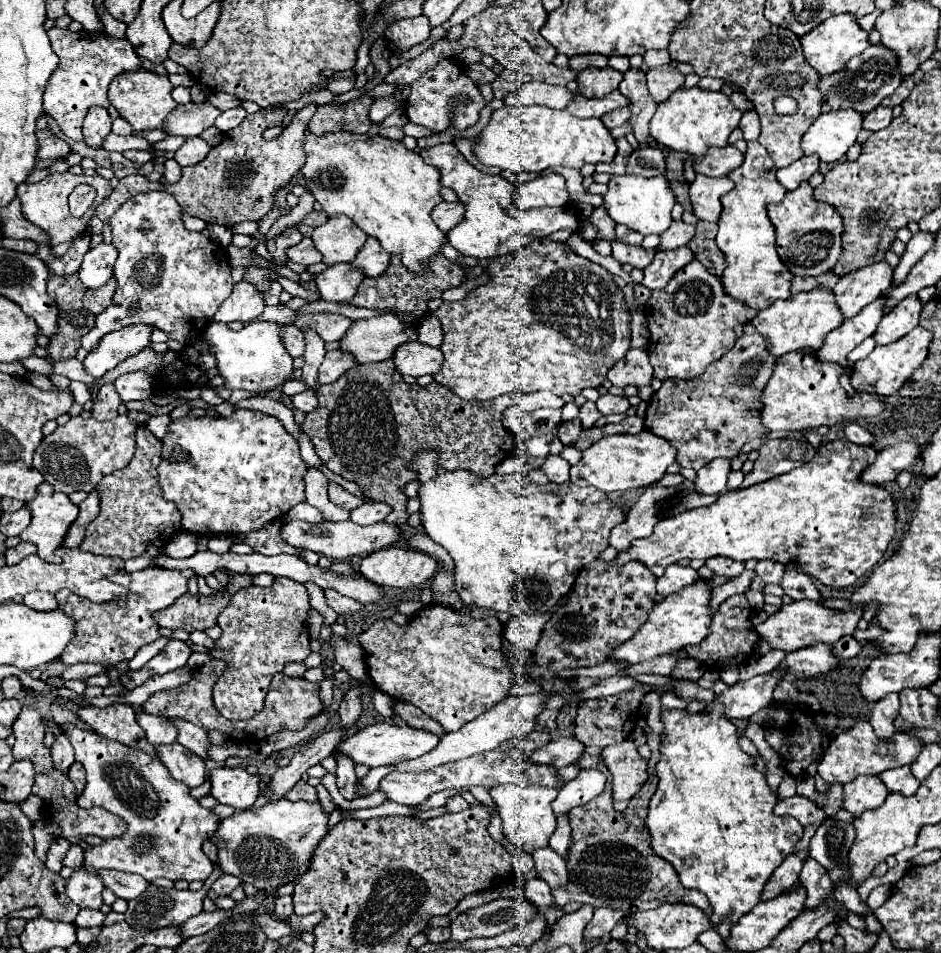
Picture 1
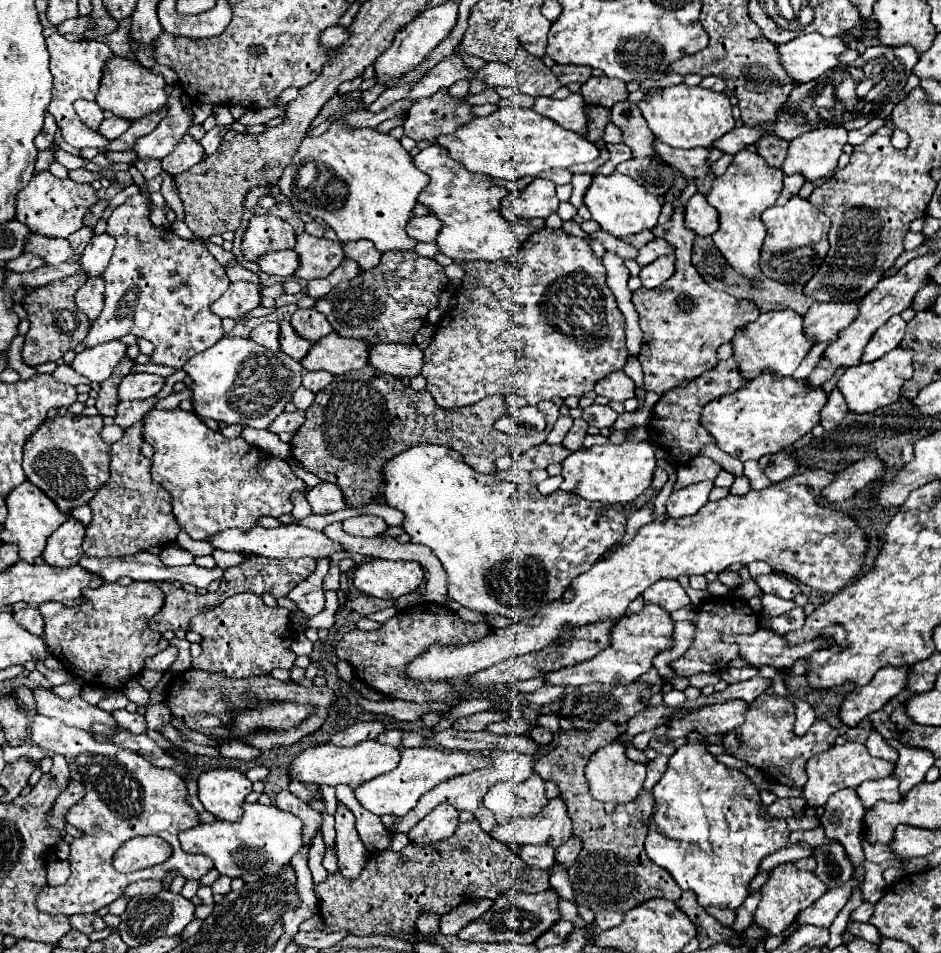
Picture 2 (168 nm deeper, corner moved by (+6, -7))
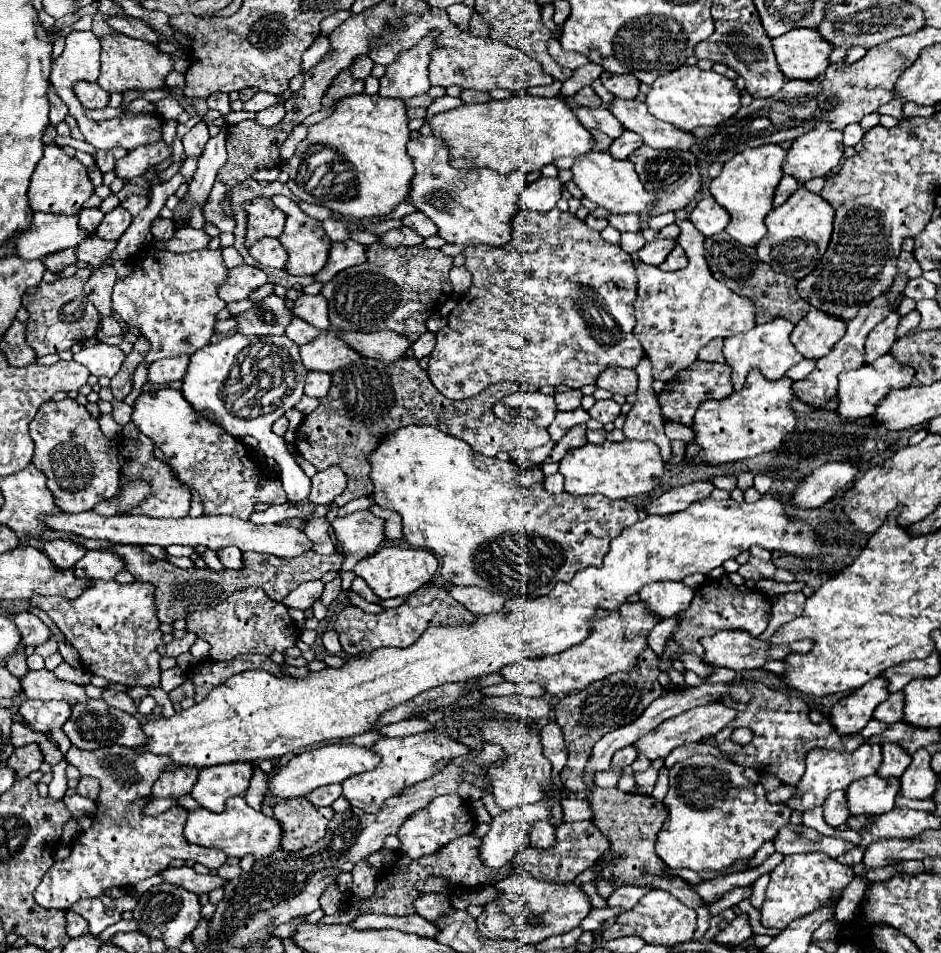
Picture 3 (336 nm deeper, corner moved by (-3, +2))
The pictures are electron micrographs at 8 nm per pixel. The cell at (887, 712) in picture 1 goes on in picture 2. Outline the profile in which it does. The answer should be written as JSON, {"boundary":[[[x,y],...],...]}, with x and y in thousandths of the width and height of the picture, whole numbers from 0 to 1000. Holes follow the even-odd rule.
{"boundary":[[[932,766],[926,768],[926,772],[923,772],[923,776],[921,776],[919,783],[921,783],[921,787],[926,789],[926,793],[938,795],[938,797],[943,797],[943,800],[947,800],[947,802],[953,800],[953,787],[947,785],[947,783],[943,781],[943,776],[938,776],[938,772],[936,772]]]}

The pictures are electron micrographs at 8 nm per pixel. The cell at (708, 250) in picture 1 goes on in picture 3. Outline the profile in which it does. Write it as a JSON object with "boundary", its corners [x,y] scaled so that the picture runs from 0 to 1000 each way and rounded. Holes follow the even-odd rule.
{"boundary":[[[767,242],[759,249],[750,249],[748,263],[750,263],[750,274],[757,289],[765,297],[776,301],[784,310],[795,312],[803,320],[803,339],[816,339],[823,333],[835,333],[837,337],[848,339],[861,324],[861,318],[857,318],[857,314],[852,314],[846,305],[848,295],[844,291],[827,289],[825,284],[820,284],[818,278],[812,278],[803,270],[801,259],[791,259],[784,253],[780,253],[774,244]]]}

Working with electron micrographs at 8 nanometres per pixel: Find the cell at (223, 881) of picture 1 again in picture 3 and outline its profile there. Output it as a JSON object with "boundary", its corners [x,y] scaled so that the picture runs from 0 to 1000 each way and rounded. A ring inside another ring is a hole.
{"boundary":[[[242,899],[240,901],[240,906],[232,912],[232,918],[236,920],[236,922],[240,922],[240,924],[244,924],[244,922],[251,922],[255,916],[257,916],[257,912],[255,912],[255,901],[249,901],[249,899]]]}

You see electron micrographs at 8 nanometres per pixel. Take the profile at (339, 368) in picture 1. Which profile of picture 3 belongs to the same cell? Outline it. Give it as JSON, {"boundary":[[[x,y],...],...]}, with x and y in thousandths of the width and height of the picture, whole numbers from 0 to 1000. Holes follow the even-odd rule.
{"boundary":[[[327,389],[327,398],[323,404],[323,412],[329,417],[338,417],[342,419],[349,412],[351,406],[351,393],[346,393],[344,389]]]}

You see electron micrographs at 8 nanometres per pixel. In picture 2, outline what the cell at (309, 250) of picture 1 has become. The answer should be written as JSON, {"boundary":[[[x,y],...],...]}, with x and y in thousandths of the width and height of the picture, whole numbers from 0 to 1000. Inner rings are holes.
{"boundary":[[[299,262],[299,264],[284,264],[273,273],[275,281],[282,288],[292,290],[311,290],[316,283],[316,267],[311,262]]]}

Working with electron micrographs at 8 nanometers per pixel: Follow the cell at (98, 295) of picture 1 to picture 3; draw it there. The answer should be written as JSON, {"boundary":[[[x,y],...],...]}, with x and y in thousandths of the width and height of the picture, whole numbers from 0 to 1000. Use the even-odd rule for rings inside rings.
{"boundary":[[[108,280],[98,286],[98,291],[89,299],[91,312],[100,318],[106,331],[119,331],[117,322],[117,310],[119,301],[123,297],[123,282],[121,280]]]}

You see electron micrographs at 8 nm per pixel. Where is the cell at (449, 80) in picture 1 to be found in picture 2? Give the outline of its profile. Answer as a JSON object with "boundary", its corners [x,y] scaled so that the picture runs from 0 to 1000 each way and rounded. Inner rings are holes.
{"boundary":[[[464,97],[464,101],[456,101],[452,105],[443,105],[430,124],[430,143],[439,147],[462,147],[467,141],[479,141],[486,136],[486,132],[498,128],[503,124],[501,111],[492,109],[490,103],[479,103],[477,97]]]}

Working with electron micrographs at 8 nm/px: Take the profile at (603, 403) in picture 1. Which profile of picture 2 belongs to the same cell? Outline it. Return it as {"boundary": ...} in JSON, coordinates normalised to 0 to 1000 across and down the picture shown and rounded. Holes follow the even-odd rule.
{"boundary":[[[628,424],[626,428],[620,430],[620,441],[626,447],[632,449],[649,449],[651,443],[656,441],[656,432],[651,432],[647,426],[637,426],[637,424]]]}

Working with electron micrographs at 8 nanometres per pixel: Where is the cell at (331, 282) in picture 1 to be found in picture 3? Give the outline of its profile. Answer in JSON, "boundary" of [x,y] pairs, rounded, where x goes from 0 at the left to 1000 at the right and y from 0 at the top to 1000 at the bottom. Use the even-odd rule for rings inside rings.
{"boundary":[[[370,251],[363,255],[353,255],[351,261],[351,272],[346,276],[346,280],[336,286],[336,295],[338,297],[349,297],[359,284],[376,280],[376,278],[385,278],[389,274],[389,259],[385,259],[383,255]]]}

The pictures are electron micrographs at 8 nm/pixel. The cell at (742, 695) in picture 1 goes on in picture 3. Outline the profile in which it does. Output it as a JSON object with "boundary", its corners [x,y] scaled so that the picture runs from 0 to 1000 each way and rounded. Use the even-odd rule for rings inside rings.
{"boundary":[[[755,738],[755,740],[746,740],[746,742],[738,742],[725,750],[718,750],[714,754],[708,754],[706,759],[701,759],[695,767],[691,767],[689,771],[684,771],[682,775],[678,775],[674,782],[678,784],[680,792],[687,792],[689,796],[699,796],[699,794],[708,794],[716,784],[723,784],[727,780],[735,780],[735,778],[746,778],[755,771],[761,771],[767,763],[772,763],[778,754],[782,752],[782,744],[769,740],[769,738]]]}

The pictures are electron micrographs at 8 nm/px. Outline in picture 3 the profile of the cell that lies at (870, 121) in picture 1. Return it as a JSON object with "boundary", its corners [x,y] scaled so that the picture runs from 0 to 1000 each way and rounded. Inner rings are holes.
{"boundary":[[[914,129],[901,131],[901,133],[897,135],[897,152],[903,152],[903,154],[908,154],[908,152],[910,152],[910,150],[916,146],[916,142],[918,142],[918,137],[916,137]]]}

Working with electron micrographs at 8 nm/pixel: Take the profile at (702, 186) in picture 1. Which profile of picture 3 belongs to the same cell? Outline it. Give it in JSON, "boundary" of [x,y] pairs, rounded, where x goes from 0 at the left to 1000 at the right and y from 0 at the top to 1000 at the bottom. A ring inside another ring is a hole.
{"boundary":[[[748,207],[740,213],[740,217],[735,219],[733,224],[733,232],[738,234],[738,238],[755,249],[755,247],[761,247],[765,242],[772,240],[774,232],[776,232],[776,226],[769,217],[765,217],[757,207]]]}

